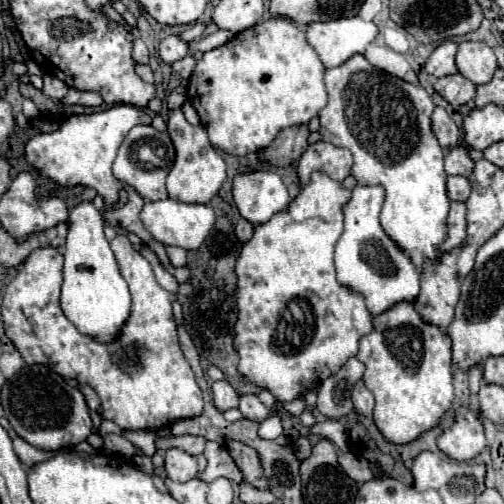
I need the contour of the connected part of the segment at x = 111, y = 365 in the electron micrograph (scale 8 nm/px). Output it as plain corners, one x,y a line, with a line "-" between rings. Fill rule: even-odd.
119,234
115,240
111,240
111,250
119,264
119,272
129,284
129,292
131,292
131,314
121,334
113,342
99,342
93,336
81,334
61,312
59,298
61,298
61,284
63,284
63,252
57,246
45,246
45,248
33,250
33,254
27,256
21,270
7,286
5,298
1,304
1,316
3,316
7,338
15,344
25,364
29,366
43,364
53,372
57,372
59,376
63,376
65,380
73,378
77,382
89,384
101,400
101,416
105,420
115,422
123,430
161,430
173,424
175,420
193,418
201,414
203,394
179,346
177,324
171,310
173,294
169,294
157,284
151,264
139,252
133,250
125,234

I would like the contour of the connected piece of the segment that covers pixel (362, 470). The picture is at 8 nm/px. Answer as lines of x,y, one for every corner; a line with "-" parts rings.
341,452
339,454
339,466
345,470
349,478
353,478
357,484
365,484
373,478
369,470
369,462
353,452

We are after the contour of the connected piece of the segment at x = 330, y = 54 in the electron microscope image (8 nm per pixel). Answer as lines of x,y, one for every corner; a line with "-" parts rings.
351,16
309,24
307,42
317,50
325,68
337,68
355,54
365,54
365,48
377,38
377,34
379,28
375,22

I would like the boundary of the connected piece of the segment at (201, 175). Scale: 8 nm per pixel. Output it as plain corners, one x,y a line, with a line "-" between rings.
177,108
169,112
169,136
175,146
175,164
167,176
167,192
177,202
197,202
197,204
209,204
211,198
219,192
223,186
227,174
225,174
225,160
217,154
217,150
211,146
209,136
203,126
193,126
185,120
183,110

